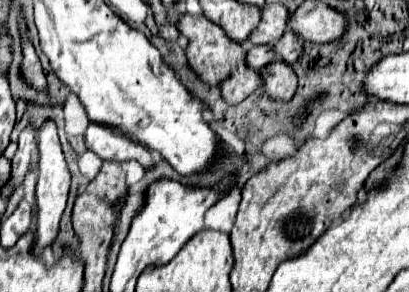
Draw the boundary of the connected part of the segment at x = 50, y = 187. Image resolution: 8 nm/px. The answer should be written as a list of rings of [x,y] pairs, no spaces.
[[[47,121],[41,131],[38,131],[39,143],[38,149],[41,151],[41,159],[39,159],[39,181],[37,181],[37,189],[35,189],[35,203],[37,203],[37,241],[35,241],[35,255],[41,255],[43,249],[53,243],[57,229],[59,229],[59,221],[67,203],[67,193],[69,193],[69,183],[71,183],[71,175],[59,145],[59,137],[57,137],[57,127],[53,121]]]

